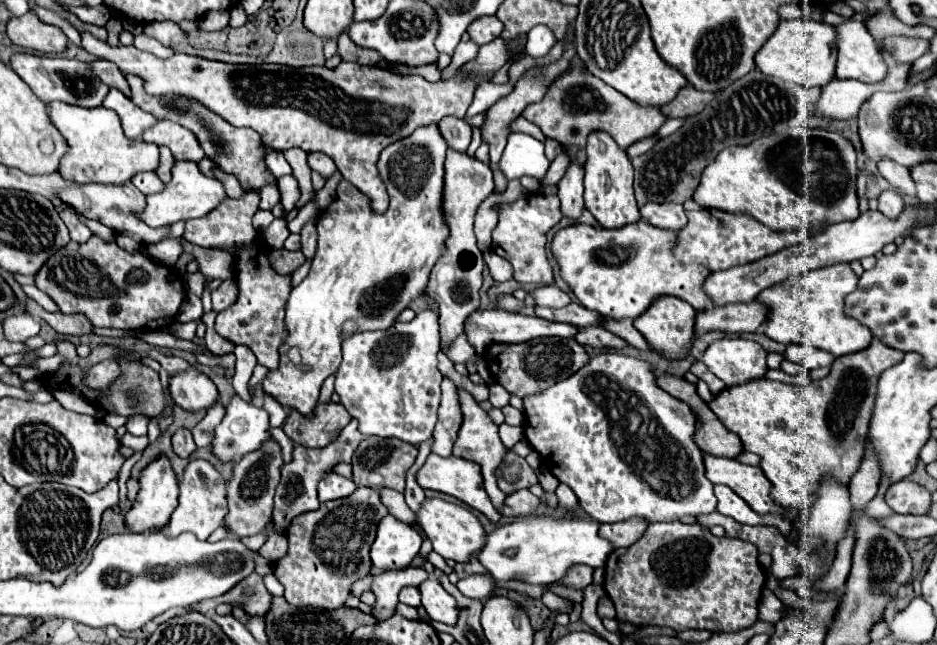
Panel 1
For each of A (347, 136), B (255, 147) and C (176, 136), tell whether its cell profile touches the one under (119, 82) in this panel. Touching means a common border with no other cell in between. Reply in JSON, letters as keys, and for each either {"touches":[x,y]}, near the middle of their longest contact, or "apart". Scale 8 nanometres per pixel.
{"A":{"touches":[112,62]},"B":{"touches":[128,85]},"C":"apart"}

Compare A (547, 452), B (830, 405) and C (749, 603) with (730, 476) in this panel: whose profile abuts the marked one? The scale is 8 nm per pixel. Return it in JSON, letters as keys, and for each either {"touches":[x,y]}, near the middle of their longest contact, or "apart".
{"A":{"touches":[704,471]},"B":{"touches":[770,488]},"C":"apart"}

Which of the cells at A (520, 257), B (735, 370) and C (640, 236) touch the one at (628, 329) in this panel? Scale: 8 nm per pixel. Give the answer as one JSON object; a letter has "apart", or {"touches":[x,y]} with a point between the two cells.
{"A":"apart","B":"apart","C":{"touches":[619,319]}}

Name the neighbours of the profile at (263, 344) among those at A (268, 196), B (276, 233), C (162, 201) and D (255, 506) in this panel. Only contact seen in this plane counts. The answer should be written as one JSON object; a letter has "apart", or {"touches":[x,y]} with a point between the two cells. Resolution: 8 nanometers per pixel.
{"A":{"touches":[259,200]},"B":{"touches":[261,241]},"C":{"touches":[207,213]},"D":"apart"}

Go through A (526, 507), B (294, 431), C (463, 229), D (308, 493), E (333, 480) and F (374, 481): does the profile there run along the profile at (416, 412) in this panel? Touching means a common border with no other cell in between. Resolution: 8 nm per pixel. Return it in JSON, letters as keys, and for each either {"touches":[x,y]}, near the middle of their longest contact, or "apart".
{"A":"apart","B":{"touches":[346,411]},"C":{"touches":[438,328]},"D":{"touches":[357,426]},"E":"apart","F":{"touches":[390,437]}}

